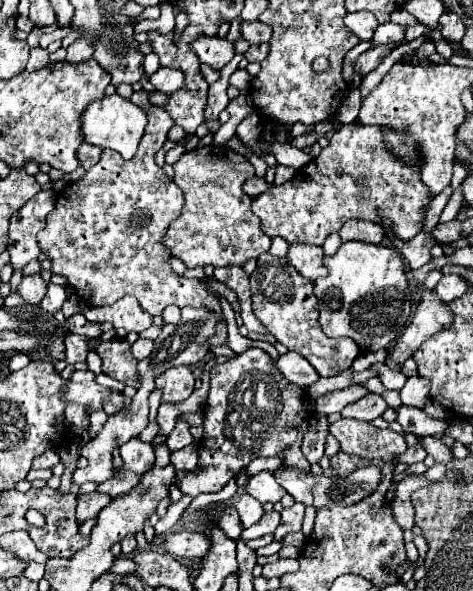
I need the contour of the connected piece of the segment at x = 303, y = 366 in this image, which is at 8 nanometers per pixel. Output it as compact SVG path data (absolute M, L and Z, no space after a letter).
M293 351L279 355L273 363L285 375L287 381L301 385L303 389L307 389L311 383L315 383L319 379L317 371L313 371L313 367L307 363L307 359L303 359L301 355L297 355Z

